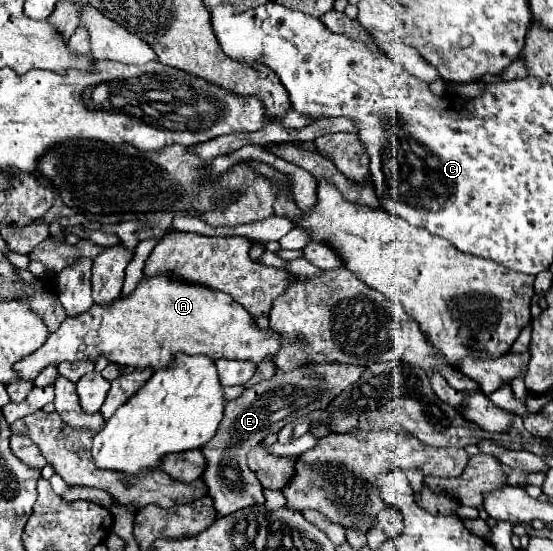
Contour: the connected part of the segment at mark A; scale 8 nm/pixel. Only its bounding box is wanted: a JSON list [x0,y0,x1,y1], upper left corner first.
[17,274,279,380]

